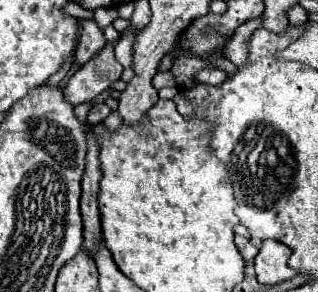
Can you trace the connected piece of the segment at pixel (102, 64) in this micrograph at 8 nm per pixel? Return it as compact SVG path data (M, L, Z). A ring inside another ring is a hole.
M106 44L106 48L92 58L86 66L82 66L66 84L64 100L72 106L94 100L100 92L110 88L120 80L122 66L114 58L114 46Z

